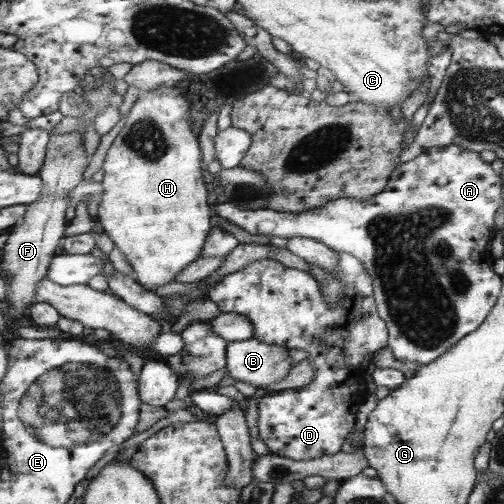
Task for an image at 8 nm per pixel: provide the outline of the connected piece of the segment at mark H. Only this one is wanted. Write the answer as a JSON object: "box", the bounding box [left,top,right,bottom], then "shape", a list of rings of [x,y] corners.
{"box":[96,84,210,292],"shape":[[[178,84],[172,86],[162,85],[161,87],[140,93],[134,102],[131,110],[126,118],[124,127],[119,132],[118,137],[114,140],[108,155],[104,162],[104,180],[102,180],[102,197],[98,204],[98,212],[96,220],[100,222],[105,233],[111,238],[115,246],[118,247],[127,256],[127,260],[136,272],[136,282],[143,286],[146,290],[154,292],[153,288],[162,288],[164,284],[170,284],[177,280],[178,276],[190,266],[196,259],[200,258],[204,244],[210,232],[210,204],[206,200],[206,182],[202,178],[202,154],[200,154],[200,146],[196,134],[192,132],[192,123],[190,120],[191,106],[189,98]]]}

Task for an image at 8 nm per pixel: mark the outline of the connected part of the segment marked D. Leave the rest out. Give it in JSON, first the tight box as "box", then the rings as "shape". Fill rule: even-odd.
{"box":[209,252,389,460],"shape":[[[337,252],[339,265],[334,273],[328,273],[334,280],[344,284],[344,295],[339,302],[327,304],[320,291],[320,283],[310,272],[288,268],[276,259],[259,260],[227,275],[209,291],[209,299],[216,302],[222,313],[233,312],[247,316],[254,325],[254,337],[266,344],[277,344],[290,350],[299,348],[307,352],[308,360],[315,366],[315,377],[310,384],[286,391],[265,394],[258,401],[259,438],[272,453],[294,460],[310,460],[340,452],[340,446],[356,424],[356,404],[364,404],[368,394],[361,390],[361,384],[370,375],[360,365],[365,354],[372,356],[388,346],[389,331],[386,321],[377,312],[373,278],[361,260],[348,252]]]}

